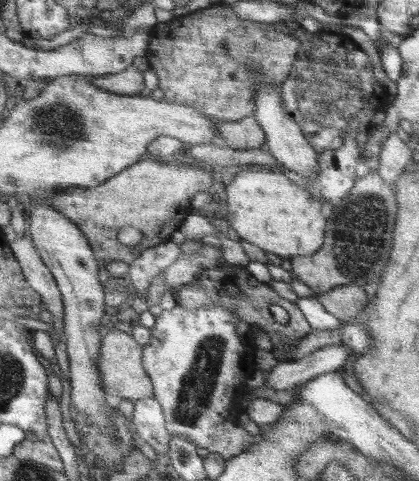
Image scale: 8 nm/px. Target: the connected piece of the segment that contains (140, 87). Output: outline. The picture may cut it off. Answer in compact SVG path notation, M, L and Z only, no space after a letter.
M134 65L121 74L92 76L89 79L99 88L122 95L139 95L145 90L145 71Z

